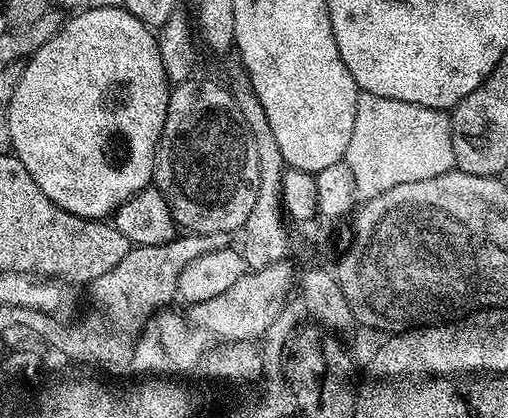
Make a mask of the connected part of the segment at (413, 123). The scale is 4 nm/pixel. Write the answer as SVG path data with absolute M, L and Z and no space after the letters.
M360 91L345 162L355 182L356 196L363 201L385 193L385 189L393 189L393 185L437 177L455 167L451 116L438 107L413 105L409 101Z

